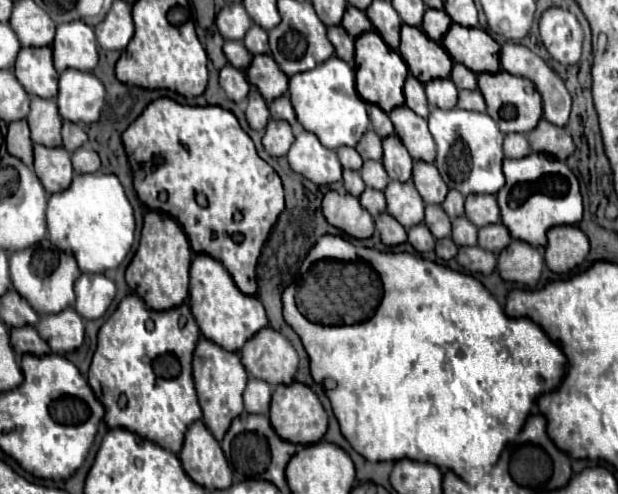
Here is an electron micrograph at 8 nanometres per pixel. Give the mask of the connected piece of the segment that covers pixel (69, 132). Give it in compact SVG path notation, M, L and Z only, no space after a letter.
M63 123L63 147L69 151L69 153L73 153L73 151L77 151L79 147L83 147L85 143L87 143L87 133L83 131L83 127L81 125L77 125L77 123Z

